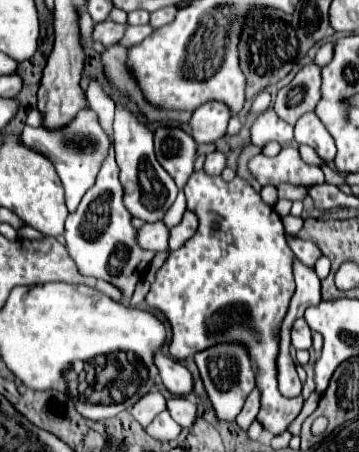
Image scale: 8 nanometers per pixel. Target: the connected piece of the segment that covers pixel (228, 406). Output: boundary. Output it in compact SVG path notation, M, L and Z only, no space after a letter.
M222 343L222 345L214 345L202 353L196 353L194 361L198 365L200 377L204 381L204 389L216 411L216 417L220 421L234 421L236 415L240 413L246 397L256 387L256 369L252 367L246 349L240 345L234 345L234 343Z

